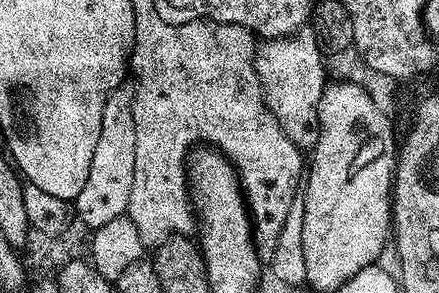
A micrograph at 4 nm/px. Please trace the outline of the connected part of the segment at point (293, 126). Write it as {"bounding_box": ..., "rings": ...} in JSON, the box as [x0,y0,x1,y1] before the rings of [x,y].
{"bounding_box":[254,28,327,150],"rings":[[[304,28],[296,36],[265,40],[260,44],[255,50],[254,64],[265,105],[294,145],[302,150],[312,149],[318,140],[318,102],[327,83],[316,32]]]}

